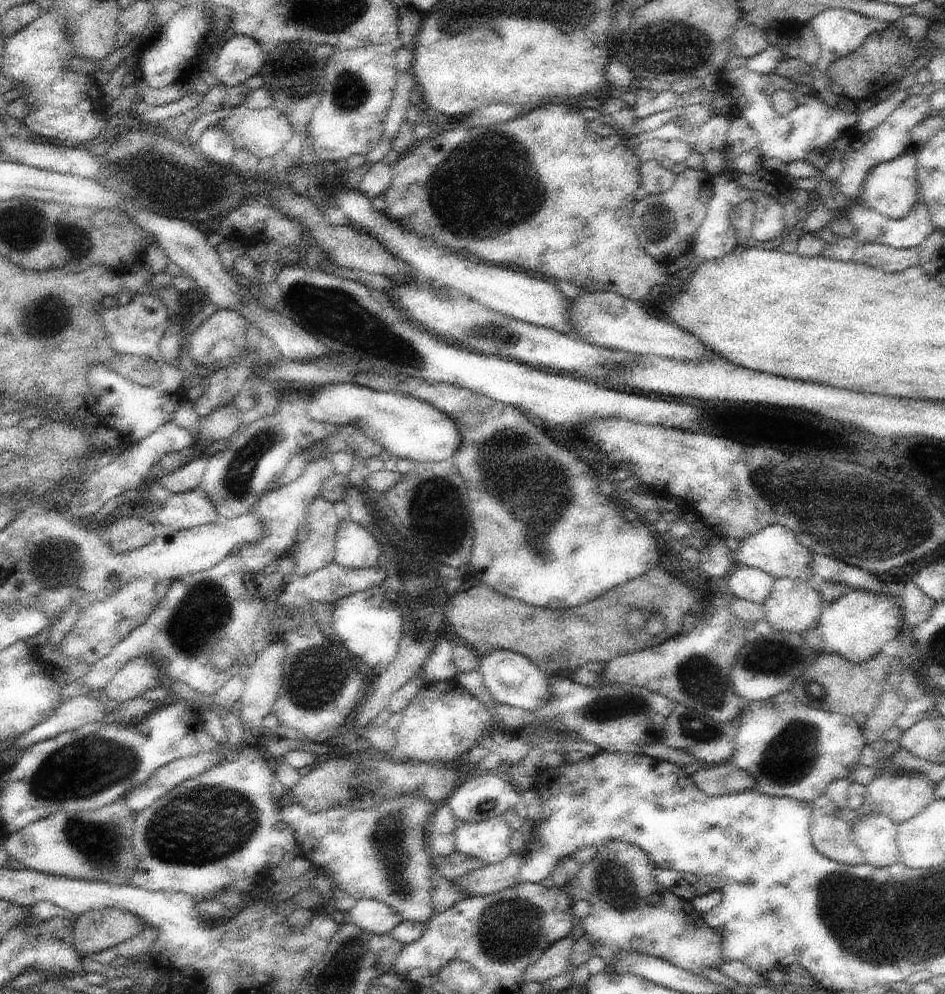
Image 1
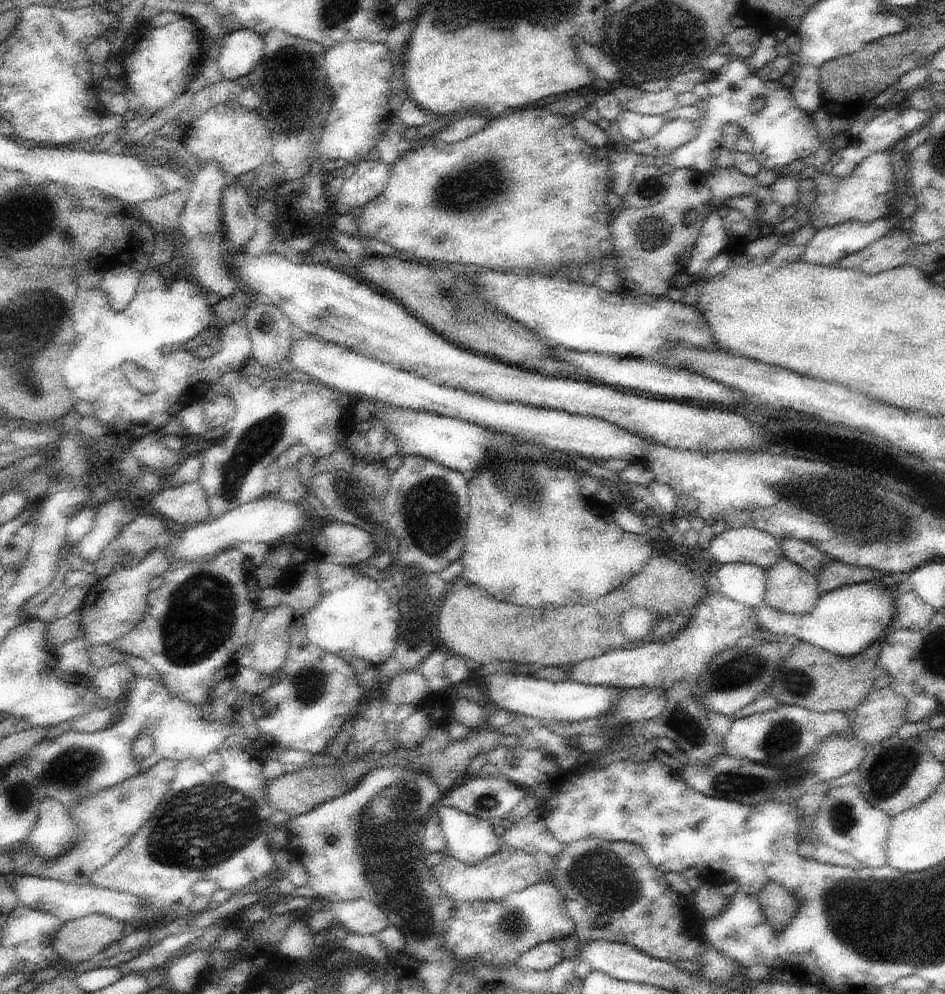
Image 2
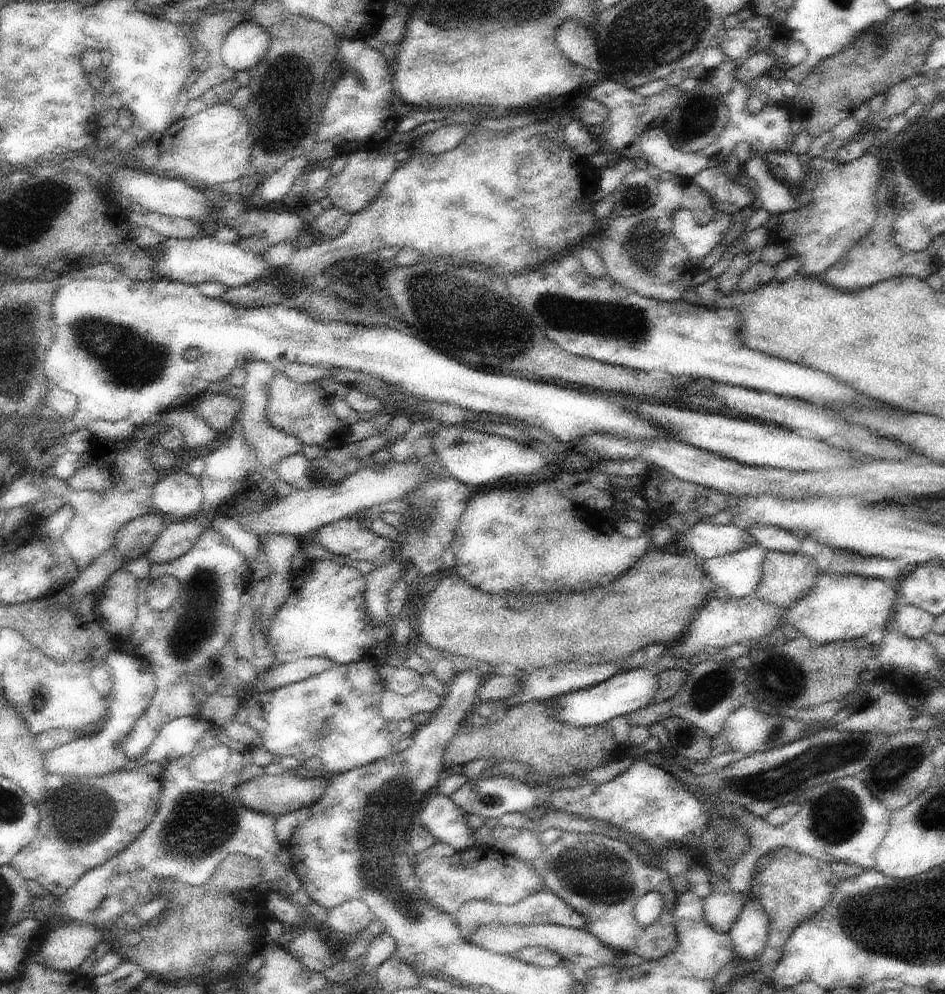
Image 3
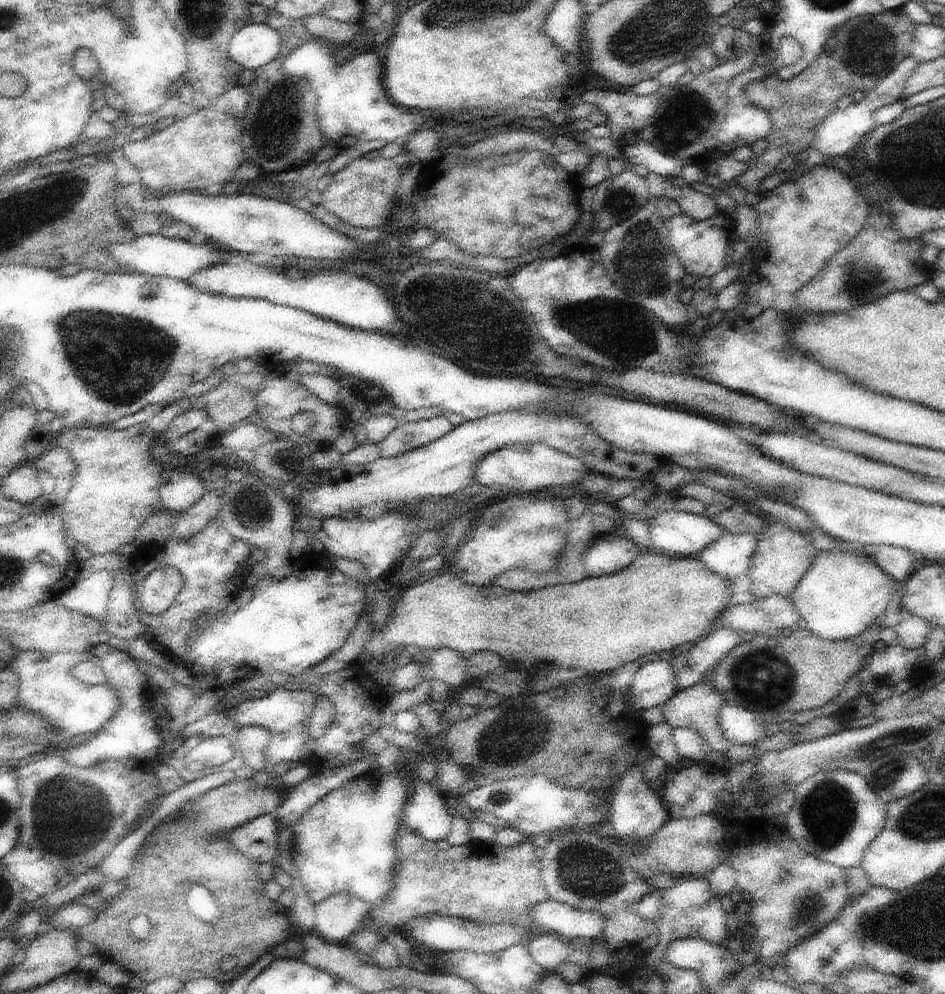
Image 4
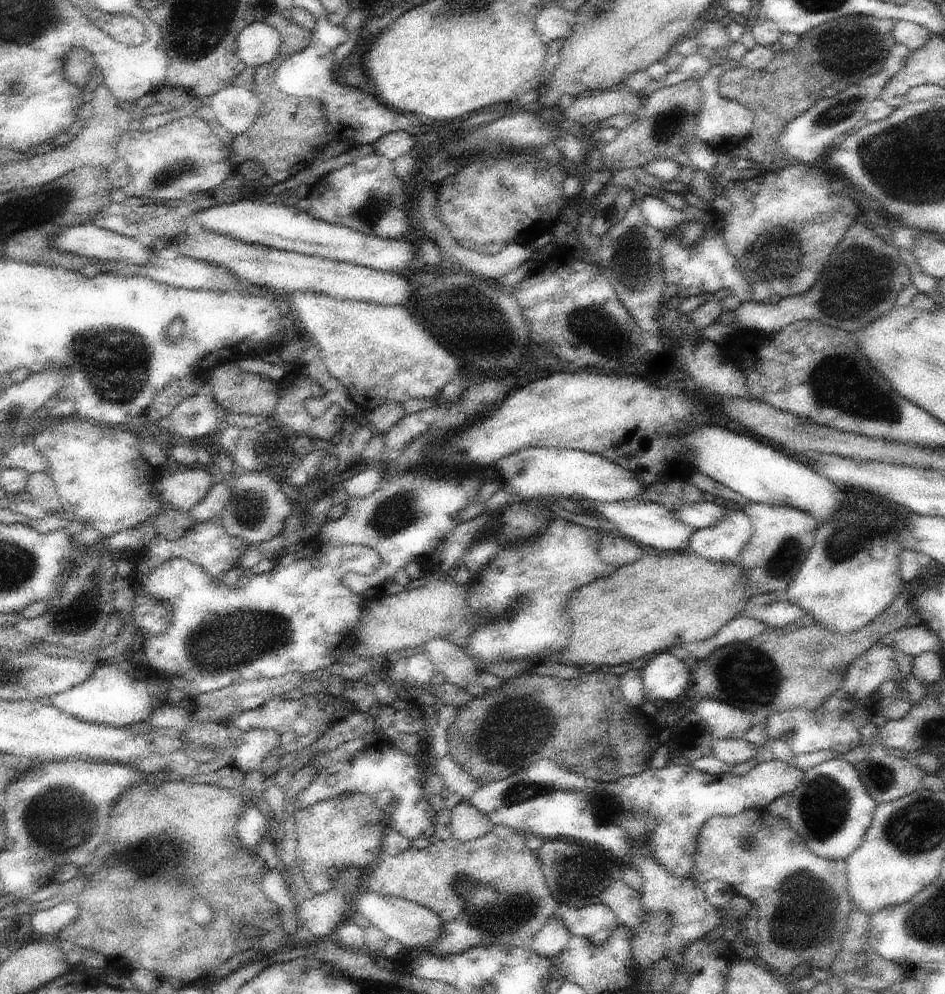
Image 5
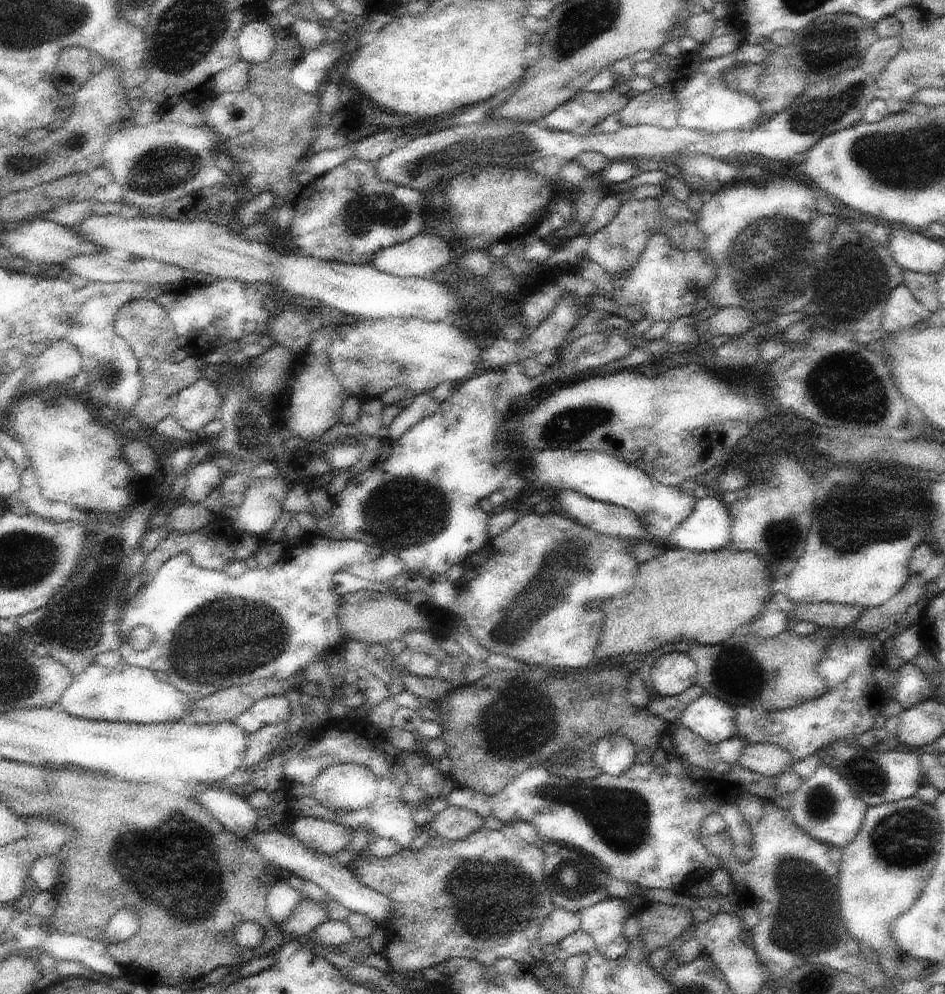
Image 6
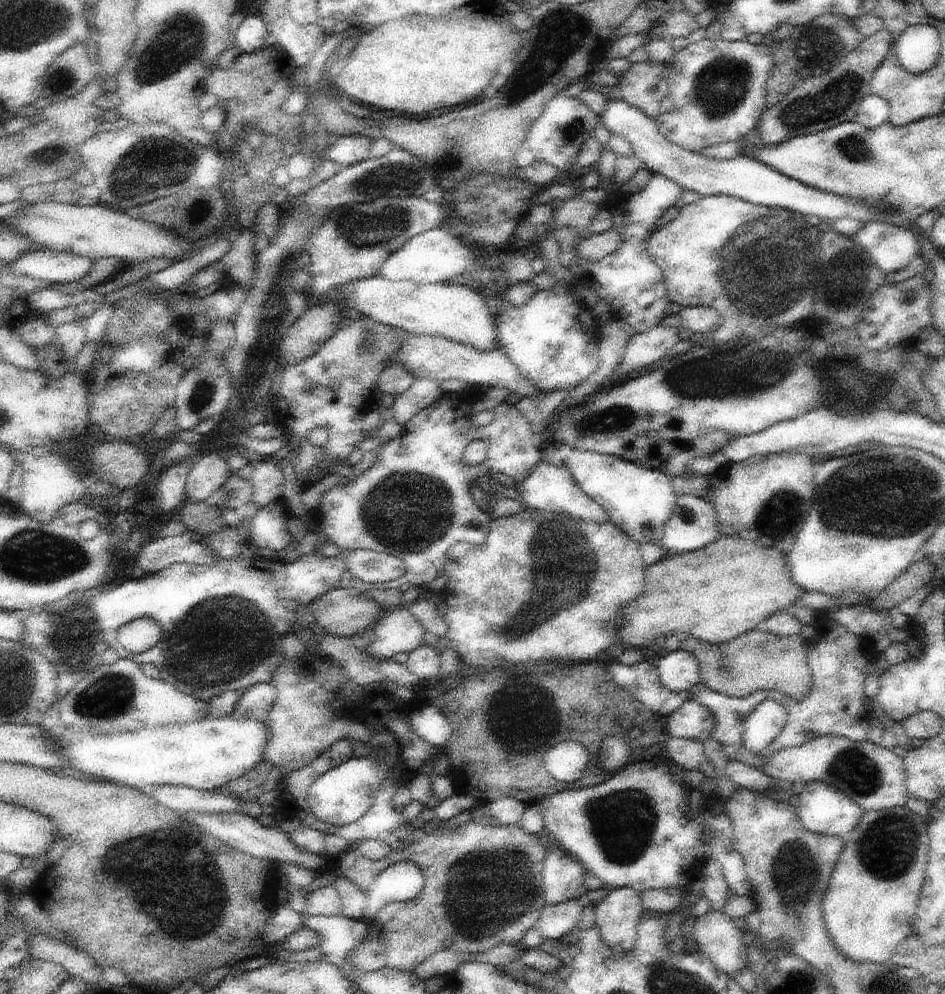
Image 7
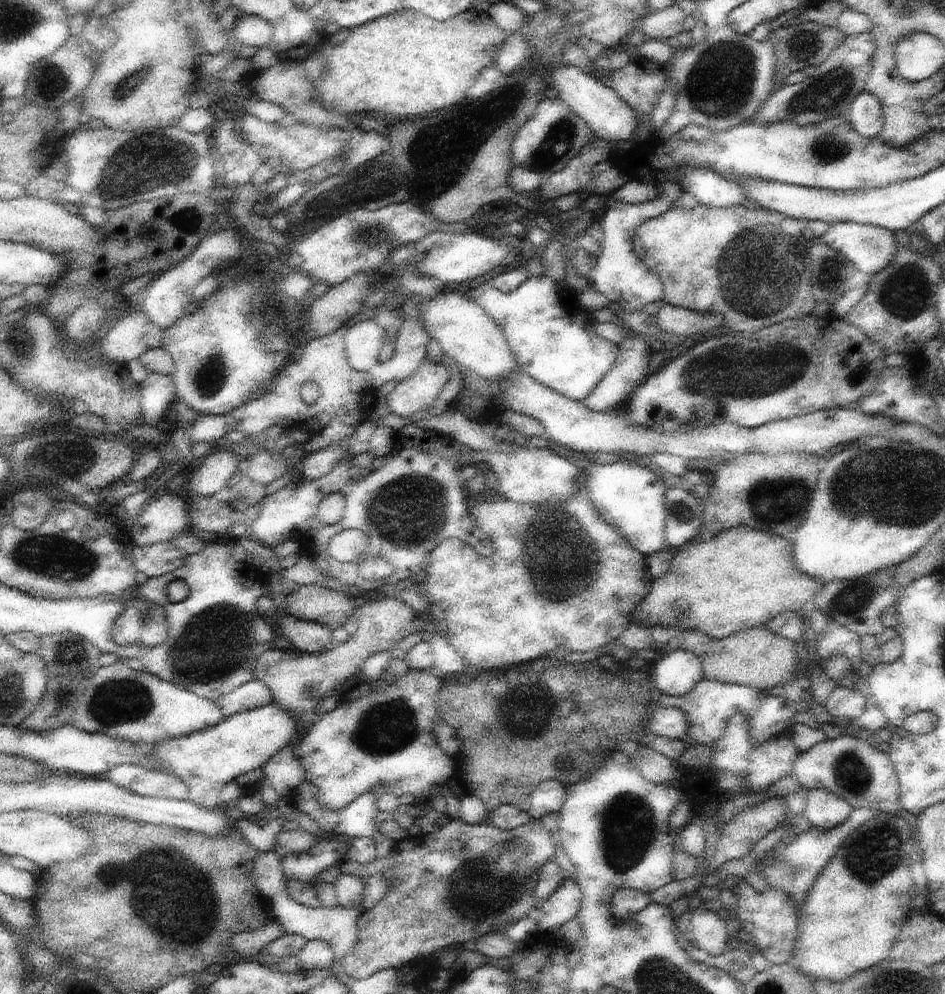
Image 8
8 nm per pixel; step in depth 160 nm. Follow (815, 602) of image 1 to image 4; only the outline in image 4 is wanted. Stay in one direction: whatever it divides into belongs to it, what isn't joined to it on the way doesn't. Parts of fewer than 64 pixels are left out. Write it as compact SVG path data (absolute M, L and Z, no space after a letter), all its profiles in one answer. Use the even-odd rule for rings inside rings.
M778 521L769 524L763 536L758 540L752 557L750 576L752 576L754 594L758 598L766 598L773 594L791 598L802 577L810 570L817 551L810 542L809 535L784 528Z

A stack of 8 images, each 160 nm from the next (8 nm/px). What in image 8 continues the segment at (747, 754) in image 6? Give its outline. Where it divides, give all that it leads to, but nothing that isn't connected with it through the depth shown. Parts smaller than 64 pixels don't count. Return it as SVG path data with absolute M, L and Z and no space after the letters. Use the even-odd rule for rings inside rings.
M852 734L839 735L834 739L825 739L823 742L812 746L807 752L800 753L792 770L792 776L798 778L802 787L807 789L824 788L840 798L844 798L852 809L872 808L872 810L884 810L894 815L905 814L900 799L900 784L898 776L887 753L881 752L874 741L863 742Z

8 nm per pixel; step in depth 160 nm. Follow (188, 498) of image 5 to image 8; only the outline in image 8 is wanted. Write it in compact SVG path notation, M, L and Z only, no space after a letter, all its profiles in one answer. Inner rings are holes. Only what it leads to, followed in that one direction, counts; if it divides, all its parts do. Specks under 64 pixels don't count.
M222 449L220 452L214 452L206 458L202 458L192 466L192 476L190 483L186 485L186 495L198 494L201 497L215 496L220 490L229 486L229 481L239 468L241 458L229 449Z

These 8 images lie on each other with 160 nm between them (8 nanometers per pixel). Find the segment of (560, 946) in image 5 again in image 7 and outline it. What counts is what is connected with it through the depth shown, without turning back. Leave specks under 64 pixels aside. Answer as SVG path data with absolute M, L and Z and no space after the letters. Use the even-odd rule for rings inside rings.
M570 899L555 905L546 905L537 920L538 930L546 938L559 940L570 930L576 929L582 918L583 902Z

